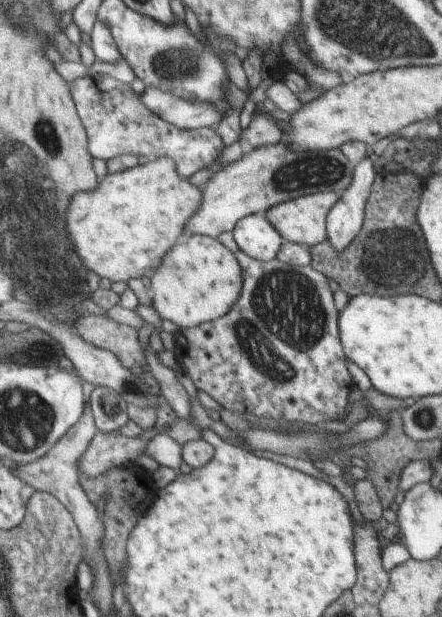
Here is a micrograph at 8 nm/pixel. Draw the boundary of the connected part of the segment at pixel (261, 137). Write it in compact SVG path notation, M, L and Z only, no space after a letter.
M257 103L247 129L240 131L240 142L245 149L271 147L285 139L284 132L277 127L277 119L272 118L262 103Z

